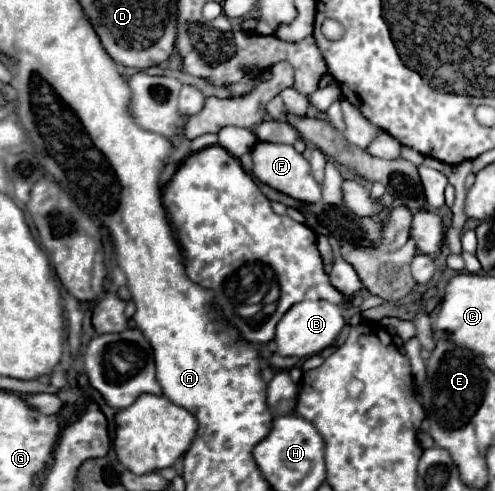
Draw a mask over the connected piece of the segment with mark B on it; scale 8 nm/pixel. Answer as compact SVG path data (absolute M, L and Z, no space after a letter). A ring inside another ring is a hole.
M300 301L296 305L292 305L292 309L286 311L286 315L280 319L278 327L276 327L276 345L278 345L278 353L284 357L308 357L314 353L324 351L326 347L330 347L336 337L340 335L344 327L344 317L342 317L342 309L340 305L328 303L328 301Z

